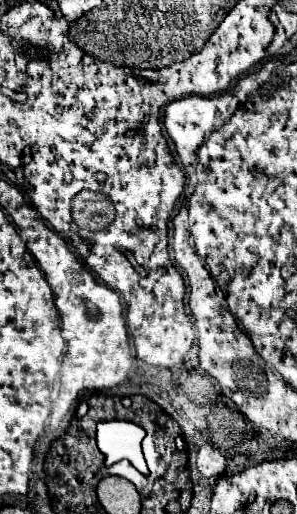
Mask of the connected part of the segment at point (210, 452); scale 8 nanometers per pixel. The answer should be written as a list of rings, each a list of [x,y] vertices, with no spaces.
[[[206,443],[198,449],[196,467],[204,477],[220,477],[226,469],[226,457],[220,453],[220,449]]]

